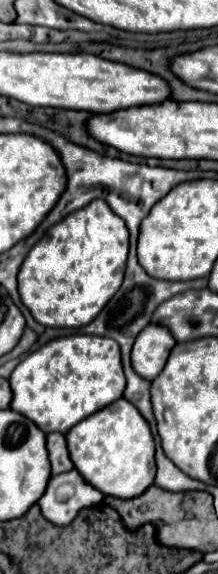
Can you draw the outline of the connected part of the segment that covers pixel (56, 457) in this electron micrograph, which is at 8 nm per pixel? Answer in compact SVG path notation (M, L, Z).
M50 432L48 434L48 454L50 454L50 464L52 464L52 474L62 474L74 468L68 448L66 448L66 436L60 432Z

